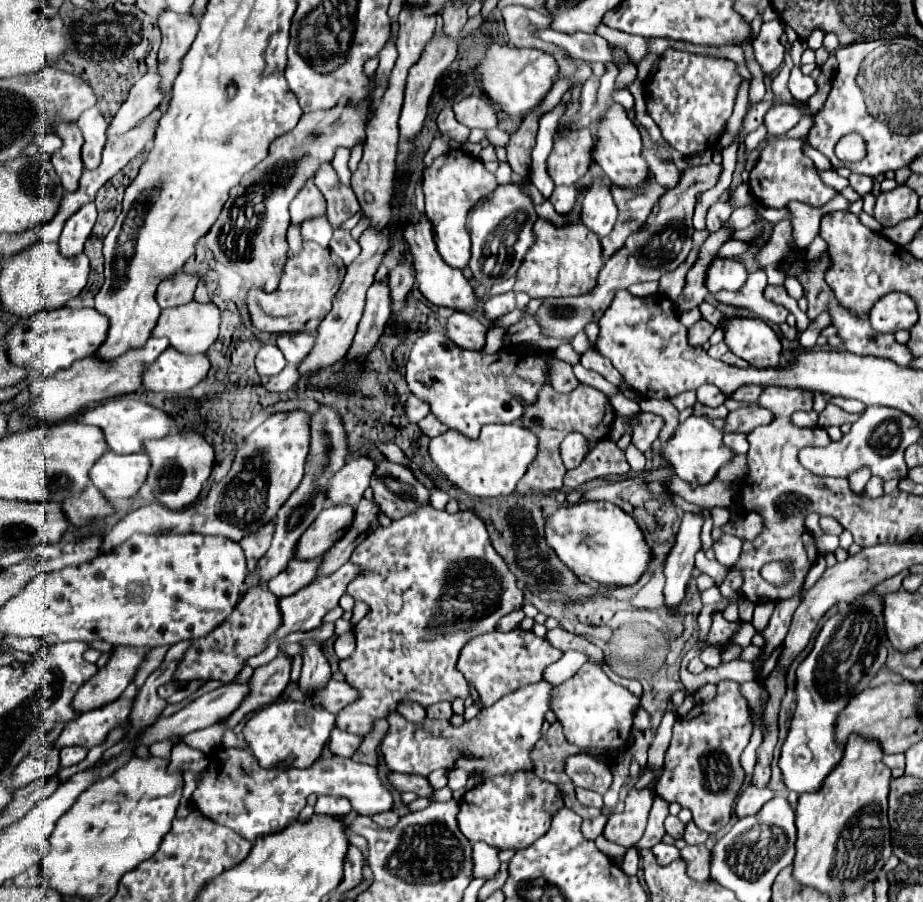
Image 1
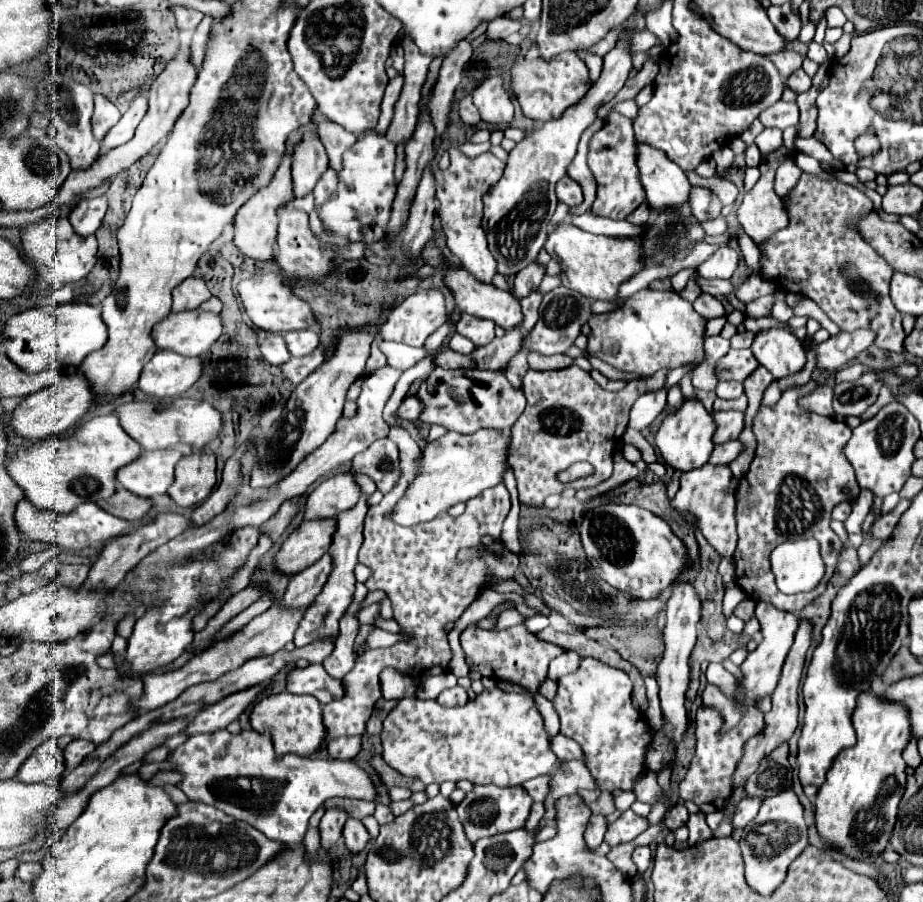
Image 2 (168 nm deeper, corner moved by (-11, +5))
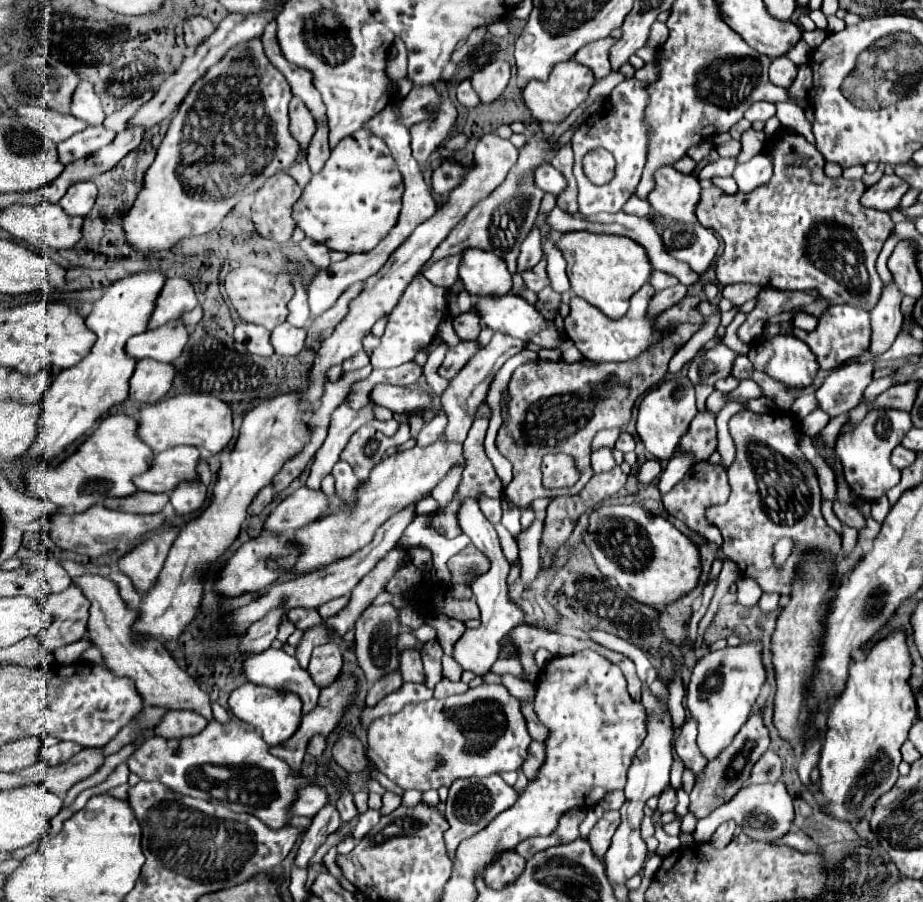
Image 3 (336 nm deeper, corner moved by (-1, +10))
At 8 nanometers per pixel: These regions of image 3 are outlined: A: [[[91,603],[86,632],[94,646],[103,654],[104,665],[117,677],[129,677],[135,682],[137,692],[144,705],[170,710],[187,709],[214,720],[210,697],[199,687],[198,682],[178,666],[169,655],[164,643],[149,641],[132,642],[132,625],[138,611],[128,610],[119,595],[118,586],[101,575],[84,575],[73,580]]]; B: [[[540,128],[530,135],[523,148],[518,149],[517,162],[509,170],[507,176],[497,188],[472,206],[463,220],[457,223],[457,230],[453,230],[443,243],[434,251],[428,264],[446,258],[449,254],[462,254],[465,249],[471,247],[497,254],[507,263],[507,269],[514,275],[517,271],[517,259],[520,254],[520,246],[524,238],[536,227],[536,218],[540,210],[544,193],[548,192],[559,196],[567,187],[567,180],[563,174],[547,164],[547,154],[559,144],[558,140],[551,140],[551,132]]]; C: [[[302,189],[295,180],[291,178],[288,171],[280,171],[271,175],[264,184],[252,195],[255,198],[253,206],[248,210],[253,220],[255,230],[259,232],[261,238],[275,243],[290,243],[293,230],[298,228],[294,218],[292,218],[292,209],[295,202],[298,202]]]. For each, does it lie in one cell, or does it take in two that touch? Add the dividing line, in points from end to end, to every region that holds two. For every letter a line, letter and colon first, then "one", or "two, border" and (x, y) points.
A: one
B: two, border (545, 163), (541, 164), (533, 173), (535, 184), (543, 193)
C: one

